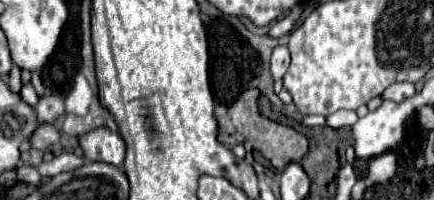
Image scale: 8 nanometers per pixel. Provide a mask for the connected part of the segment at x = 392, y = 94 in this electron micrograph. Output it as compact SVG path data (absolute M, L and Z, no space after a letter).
M395 82L391 84L381 96L385 100L393 100L393 102L401 102L405 98L411 98L415 94L415 86L411 82Z

